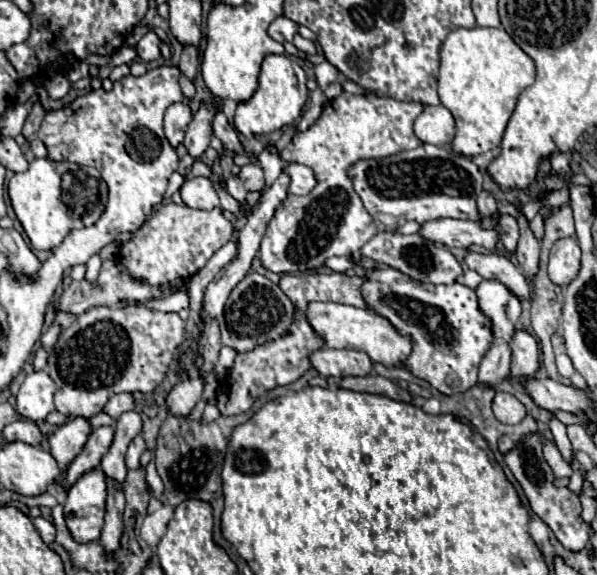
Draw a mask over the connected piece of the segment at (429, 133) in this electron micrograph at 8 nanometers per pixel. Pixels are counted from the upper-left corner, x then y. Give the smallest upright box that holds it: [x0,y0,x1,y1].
[415,107,455,145]

